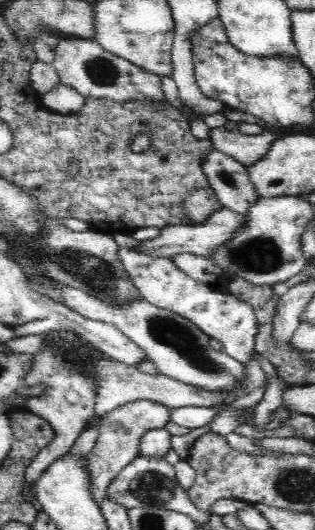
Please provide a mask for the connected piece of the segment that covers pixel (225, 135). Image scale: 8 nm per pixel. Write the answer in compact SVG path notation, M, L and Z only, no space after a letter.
M216 127L209 130L209 139L213 148L247 167L257 163L277 138L269 128L258 135L246 135L235 128L230 130L226 127Z

